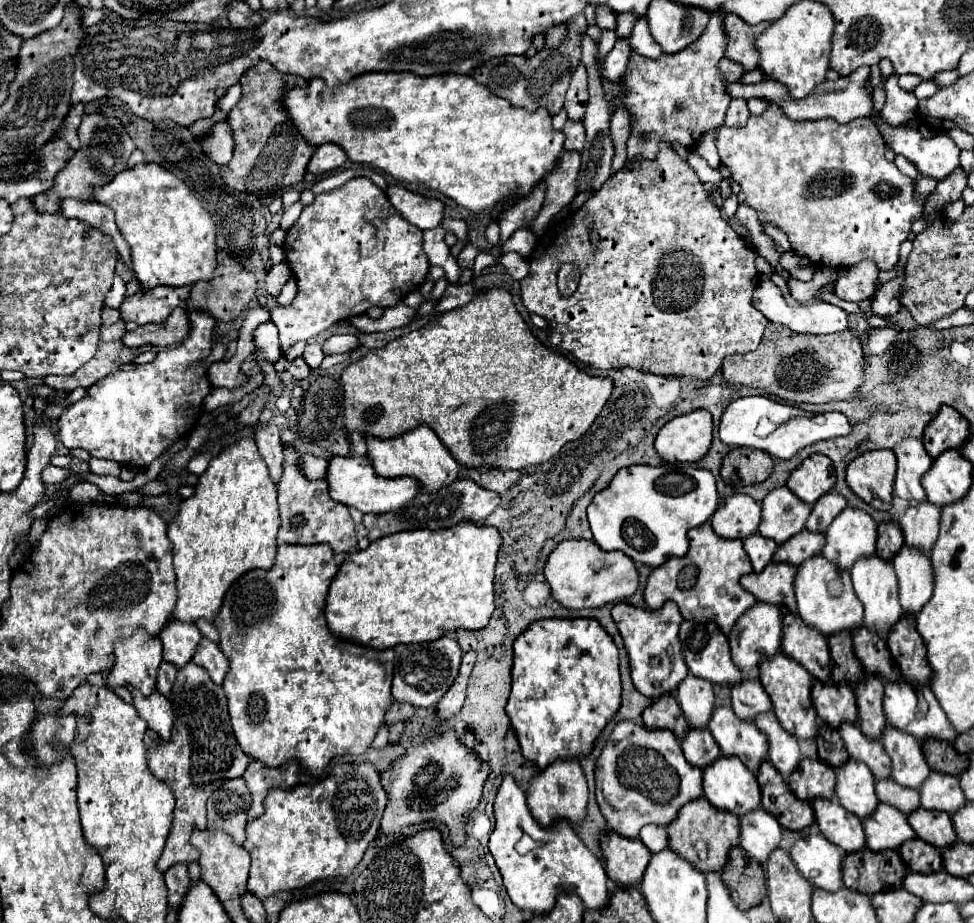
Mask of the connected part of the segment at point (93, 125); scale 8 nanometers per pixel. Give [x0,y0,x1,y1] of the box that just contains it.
[34,114,136,212]

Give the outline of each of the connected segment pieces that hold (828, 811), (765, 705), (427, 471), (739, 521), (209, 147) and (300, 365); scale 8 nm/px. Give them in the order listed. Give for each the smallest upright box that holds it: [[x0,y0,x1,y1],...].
[[812,800,866,854],[730,682,772,722],[366,424,458,492],[710,494,760,540],[202,122,232,164],[288,358,310,380]]

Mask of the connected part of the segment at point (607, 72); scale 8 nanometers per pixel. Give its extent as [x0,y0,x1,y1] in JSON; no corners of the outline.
[602,36,630,82]

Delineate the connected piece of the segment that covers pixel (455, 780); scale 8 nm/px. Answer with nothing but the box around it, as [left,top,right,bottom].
[380,730,490,846]

